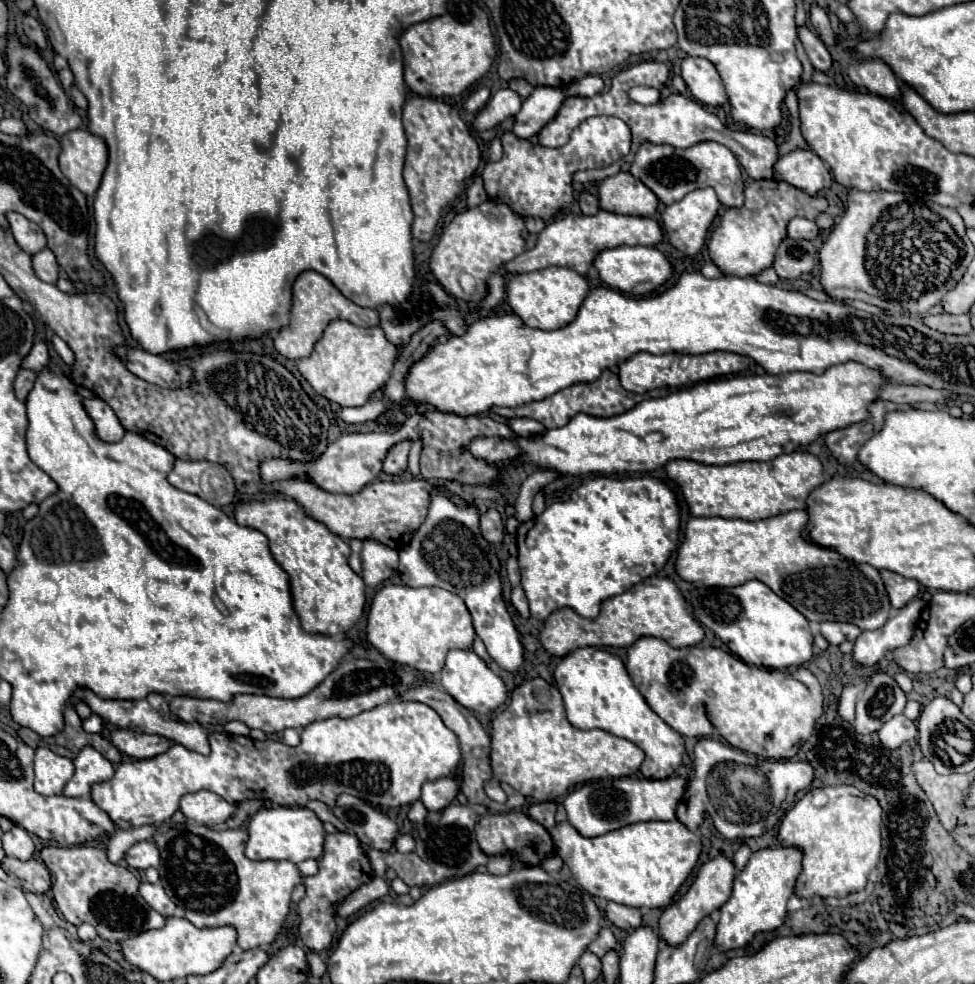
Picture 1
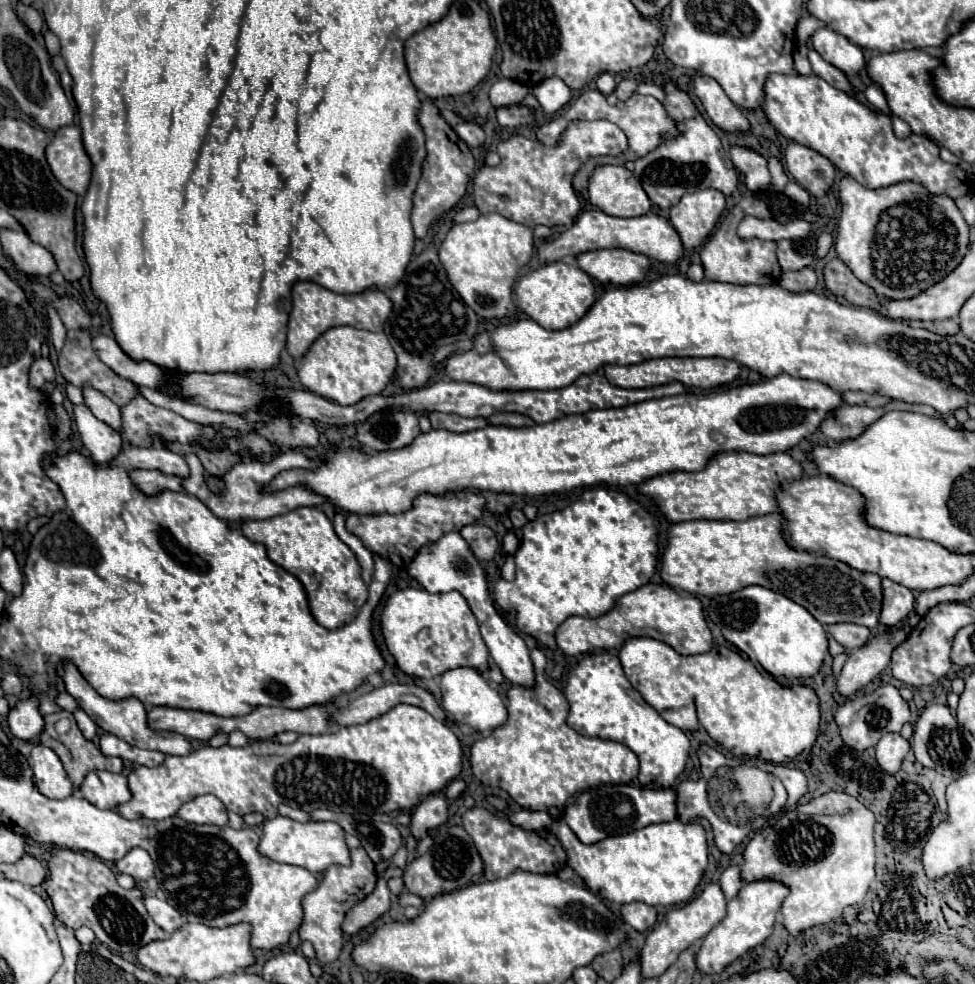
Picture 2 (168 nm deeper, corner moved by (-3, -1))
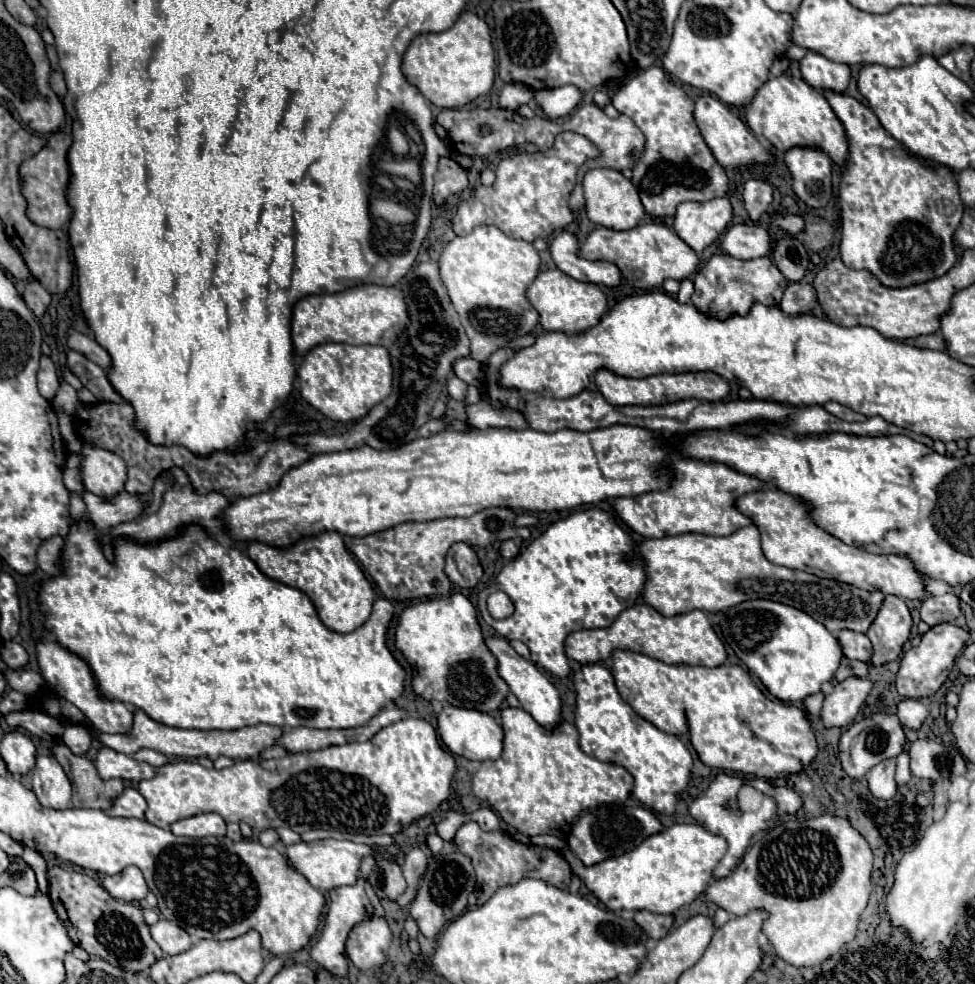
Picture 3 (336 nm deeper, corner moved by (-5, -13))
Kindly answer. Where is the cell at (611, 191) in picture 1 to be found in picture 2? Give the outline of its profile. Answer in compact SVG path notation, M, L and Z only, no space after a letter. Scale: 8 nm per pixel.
M623 165L595 167L587 189L589 201L613 217L639 217L651 209L641 183Z

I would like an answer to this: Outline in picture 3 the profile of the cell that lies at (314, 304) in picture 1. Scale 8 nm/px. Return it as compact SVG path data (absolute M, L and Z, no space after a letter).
M359 285L333 295L307 295L297 301L293 309L291 337L295 355L305 355L311 347L321 343L351 343L351 345L381 345L395 343L403 327L407 325L407 305L403 293L397 287Z

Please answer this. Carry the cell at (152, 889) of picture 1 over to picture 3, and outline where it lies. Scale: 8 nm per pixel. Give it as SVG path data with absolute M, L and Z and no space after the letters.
M159 919L155 925L151 925L151 935L167 955L177 955L191 947L187 931L167 919Z

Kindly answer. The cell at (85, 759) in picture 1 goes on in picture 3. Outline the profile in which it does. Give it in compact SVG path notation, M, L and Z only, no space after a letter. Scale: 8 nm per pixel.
M127 787L119 797L113 799L113 803L107 809L107 813L111 817L135 817L135 819L143 819L145 809L147 809L147 803L145 803L143 795L137 789Z

